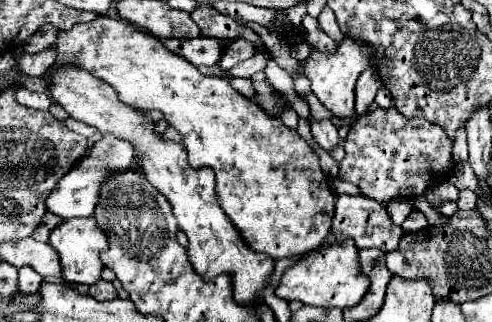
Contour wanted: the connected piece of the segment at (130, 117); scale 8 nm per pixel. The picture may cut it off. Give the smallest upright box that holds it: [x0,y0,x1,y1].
[49,68,275,306]

